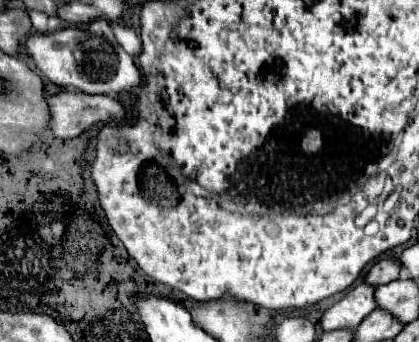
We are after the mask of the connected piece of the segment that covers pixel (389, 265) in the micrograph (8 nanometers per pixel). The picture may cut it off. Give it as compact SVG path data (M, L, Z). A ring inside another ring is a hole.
M385 257L385 259L379 259L371 265L371 269L365 277L365 283L377 287L377 285L385 285L385 283L399 279L399 275L401 275L401 265L397 263L397 259Z

